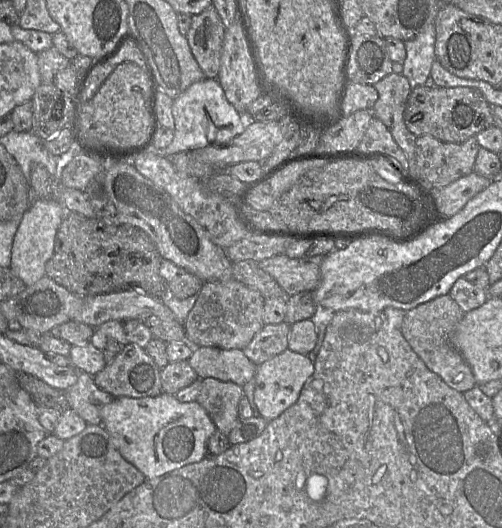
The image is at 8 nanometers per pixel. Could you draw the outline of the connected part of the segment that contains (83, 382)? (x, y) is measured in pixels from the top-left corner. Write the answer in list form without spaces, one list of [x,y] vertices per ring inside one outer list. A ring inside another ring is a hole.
[[[79,372],[77,382],[65,391],[67,408],[72,409],[87,424],[100,425],[101,410],[114,397],[99,388],[93,376],[85,372]]]

